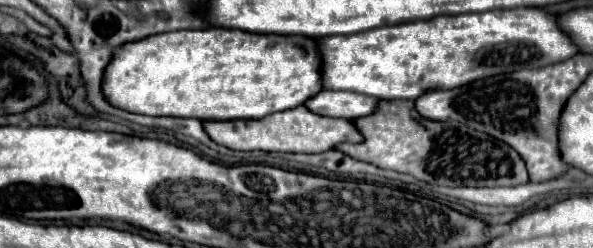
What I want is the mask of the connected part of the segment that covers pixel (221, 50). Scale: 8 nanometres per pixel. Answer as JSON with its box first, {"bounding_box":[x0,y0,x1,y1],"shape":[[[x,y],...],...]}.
{"bounding_box":[104,28,322,120],"shape":[[[234,28],[156,34],[152,38],[144,38],[142,42],[118,46],[118,52],[104,74],[104,94],[114,106],[146,116],[182,116],[198,120],[262,118],[302,106],[322,90],[322,74],[318,74],[318,54],[314,54],[314,42],[314,38],[250,34]]]}

